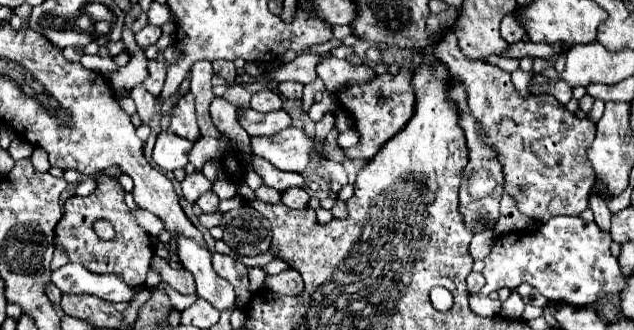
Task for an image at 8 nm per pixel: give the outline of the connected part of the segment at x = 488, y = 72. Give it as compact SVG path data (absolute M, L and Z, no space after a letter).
M453 31L445 33L445 37L437 43L433 53L449 67L451 75L463 81L469 99L469 111L475 117L477 127L481 127L481 139L485 139L485 145L493 147L493 151L497 153L497 161L501 163L505 175L503 191L515 199L517 209L523 215L541 223L547 223L557 215L583 213L589 207L589 193L595 185L595 175L585 155L585 149L593 143L595 123L591 123L587 117L579 119L575 113L567 111L565 105L557 103L553 95L531 95L527 99L521 99L509 79L511 75L491 63L467 59L459 49Z

